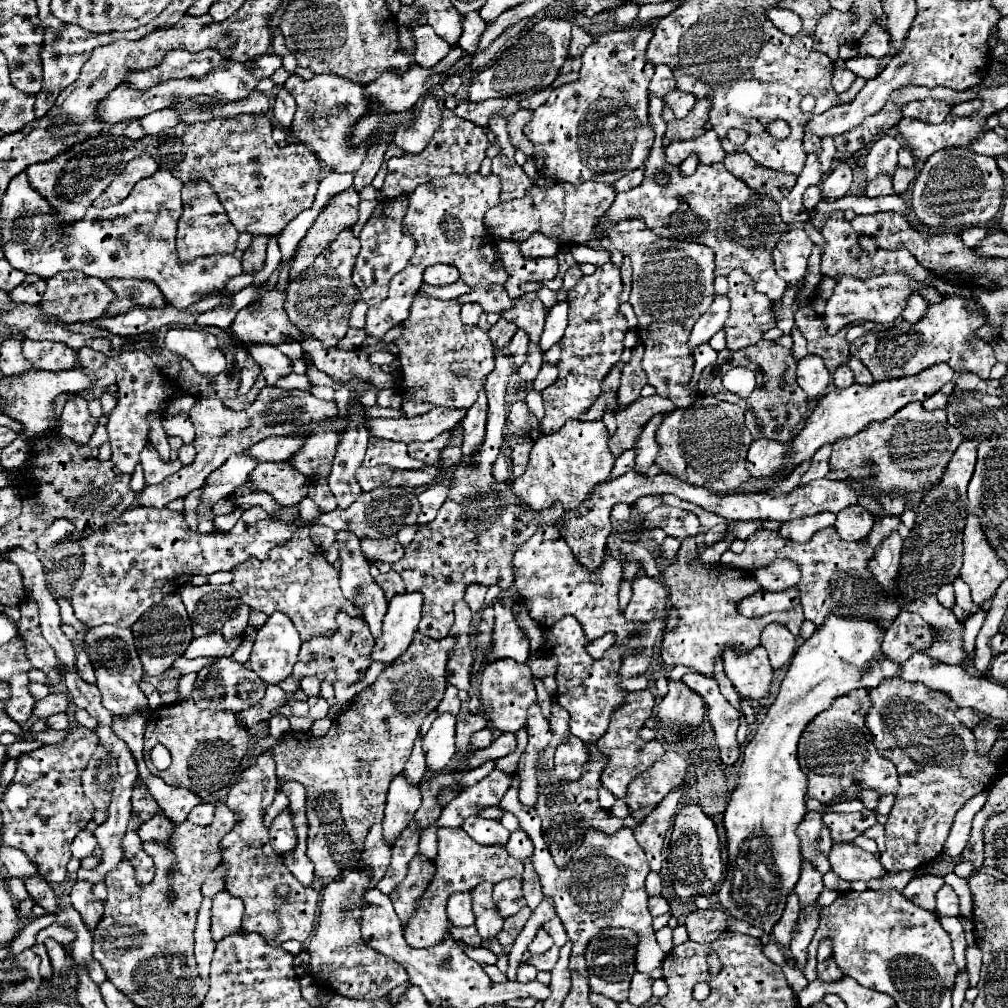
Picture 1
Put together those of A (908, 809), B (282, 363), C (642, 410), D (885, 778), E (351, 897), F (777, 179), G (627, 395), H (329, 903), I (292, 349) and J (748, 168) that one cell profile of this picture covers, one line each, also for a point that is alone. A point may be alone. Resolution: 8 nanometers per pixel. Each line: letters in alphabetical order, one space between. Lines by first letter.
A
B
C
D
E H
F J
G
I

